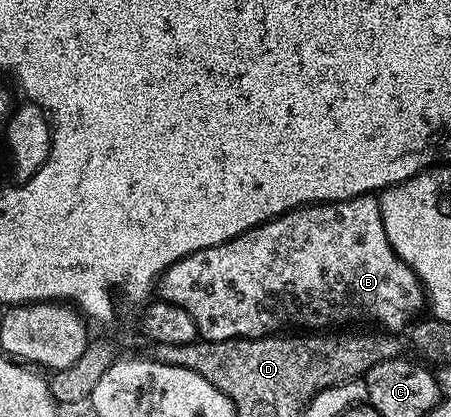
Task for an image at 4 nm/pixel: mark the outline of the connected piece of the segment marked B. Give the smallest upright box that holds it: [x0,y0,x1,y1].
[156,195,427,343]

